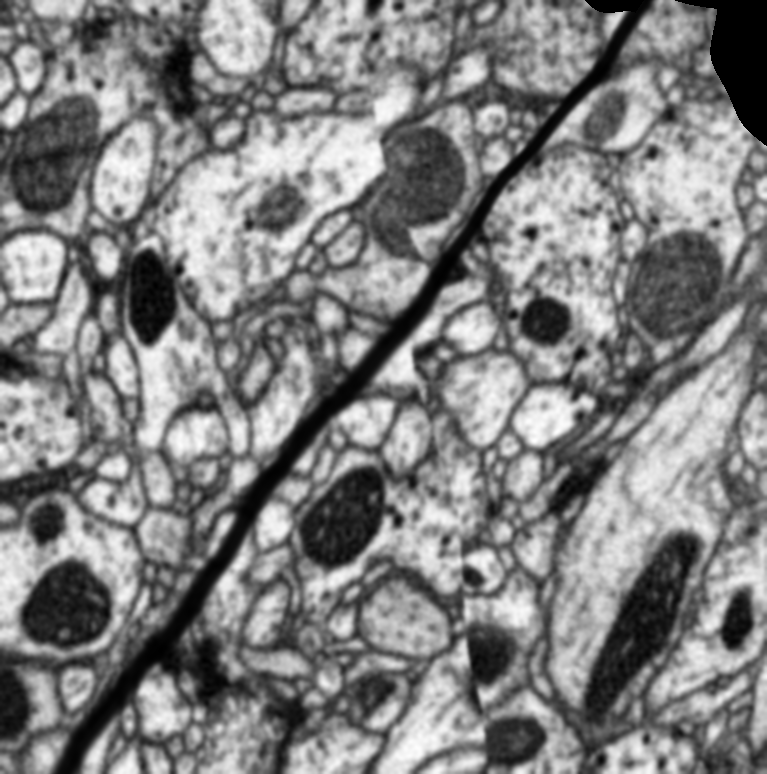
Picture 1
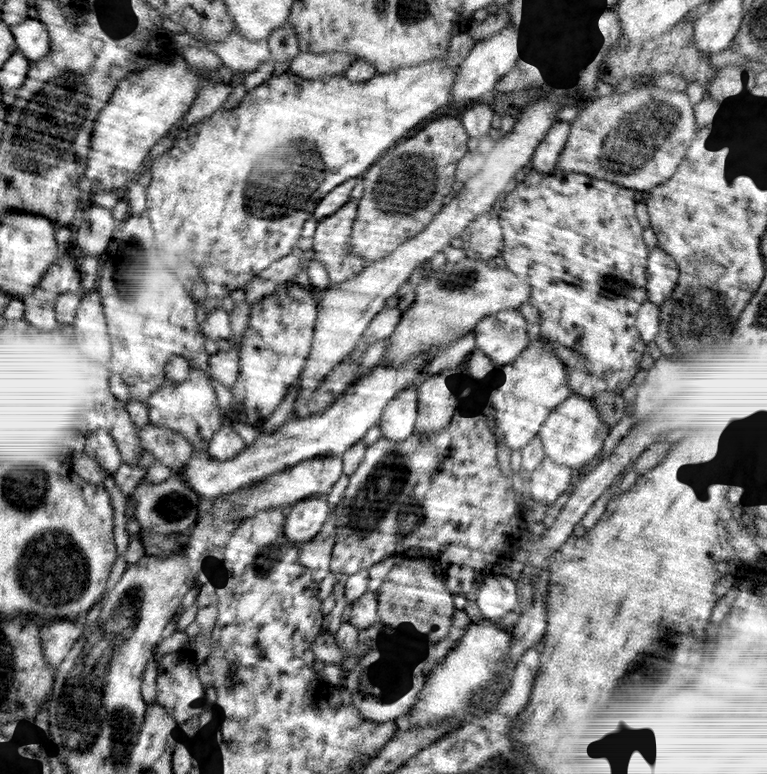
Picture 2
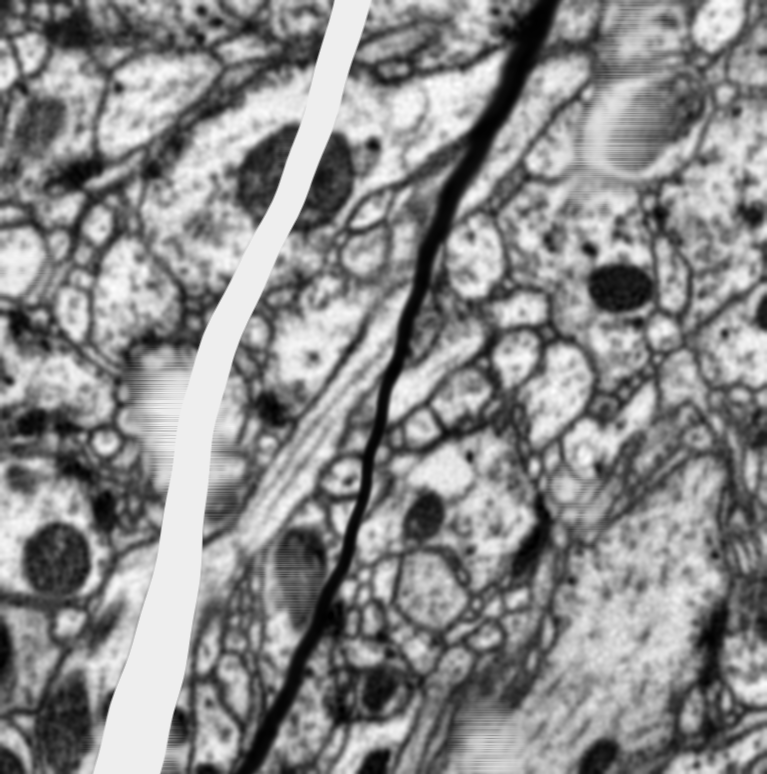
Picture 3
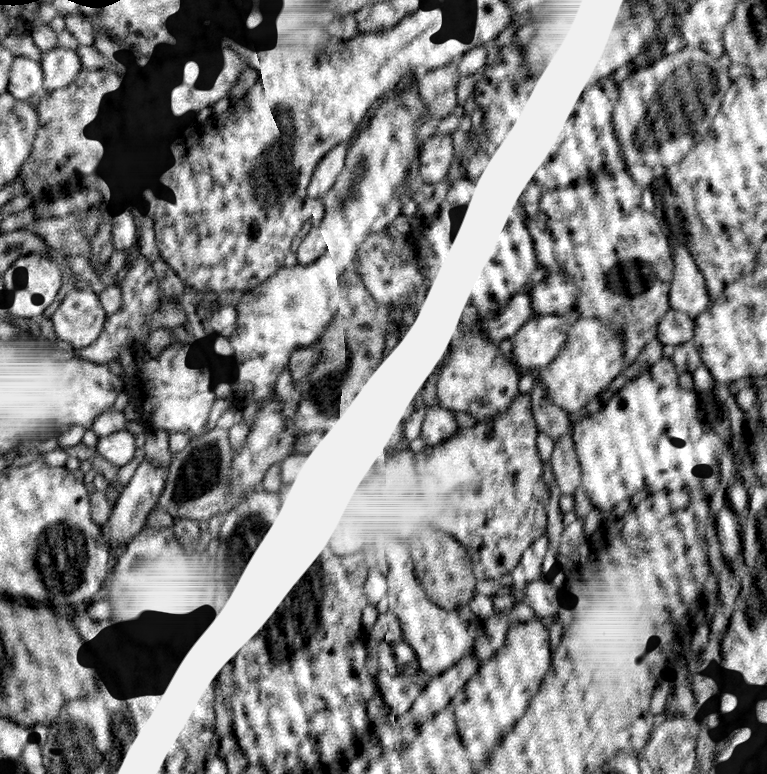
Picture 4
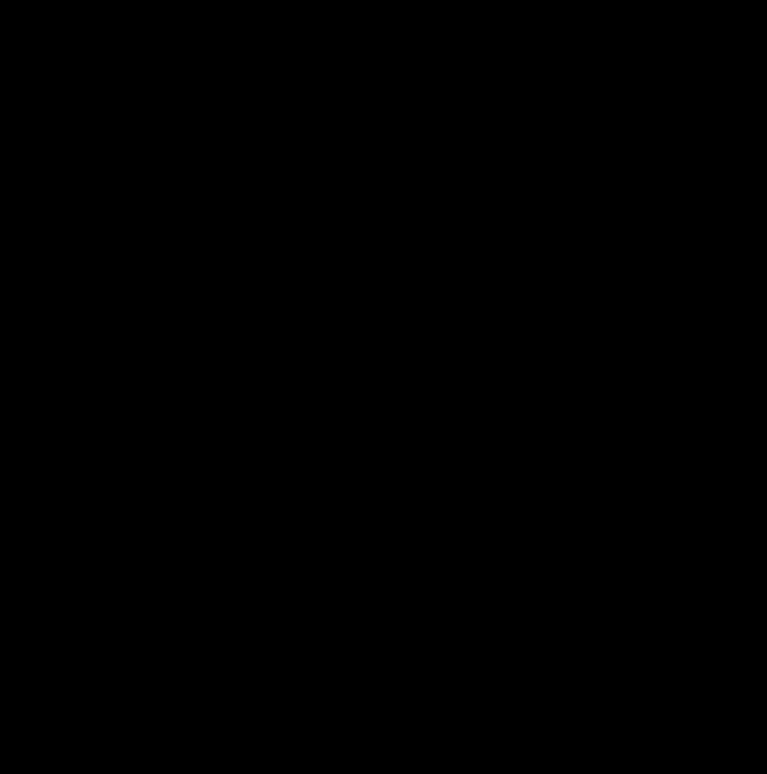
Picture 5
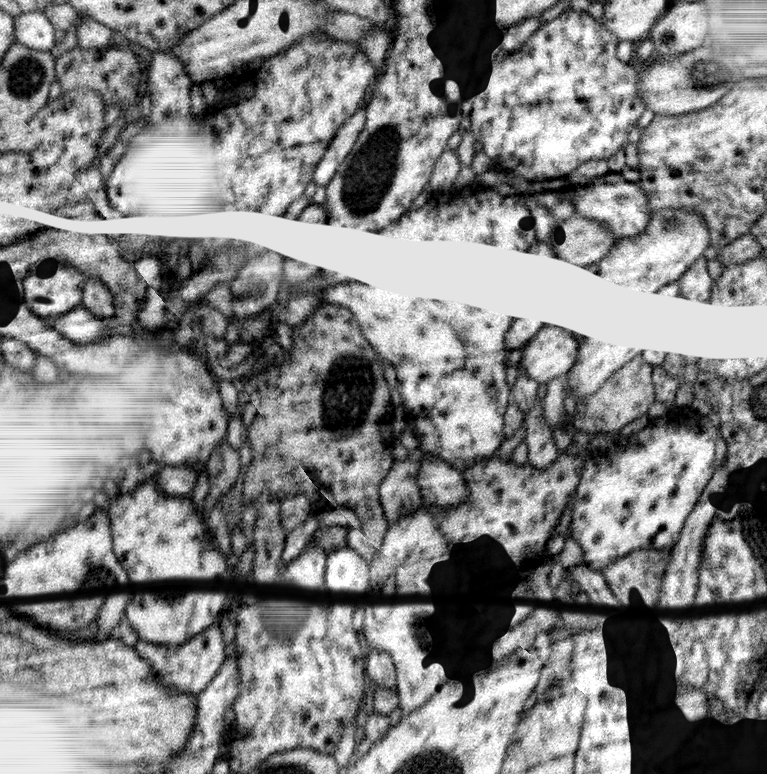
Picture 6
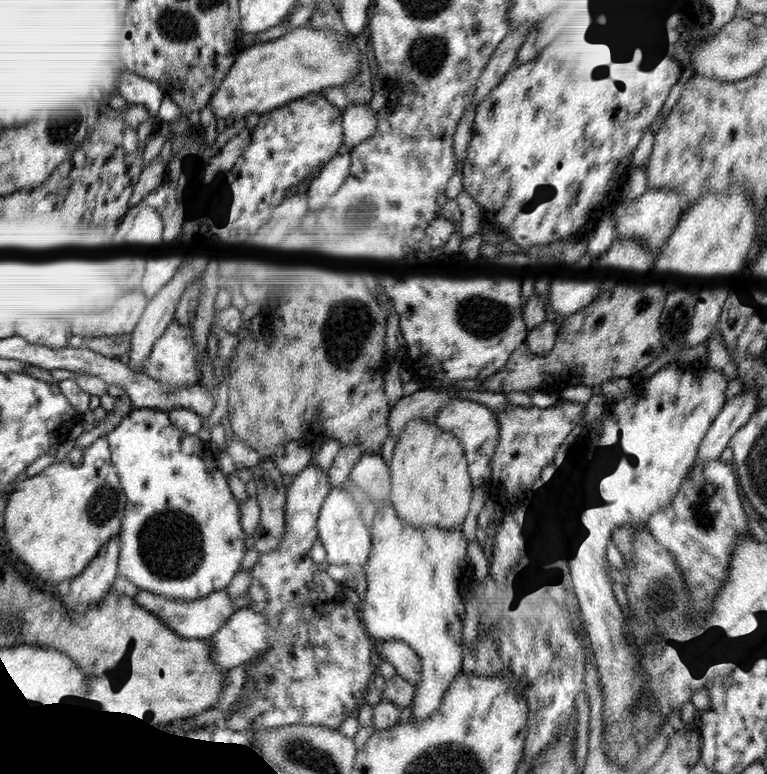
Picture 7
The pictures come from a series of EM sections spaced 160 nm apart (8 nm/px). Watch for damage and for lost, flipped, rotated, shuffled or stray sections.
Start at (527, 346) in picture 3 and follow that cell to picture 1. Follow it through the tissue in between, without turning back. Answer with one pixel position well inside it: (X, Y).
(473, 332)

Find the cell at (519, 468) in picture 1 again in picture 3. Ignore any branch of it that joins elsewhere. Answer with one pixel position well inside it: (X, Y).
(565, 488)

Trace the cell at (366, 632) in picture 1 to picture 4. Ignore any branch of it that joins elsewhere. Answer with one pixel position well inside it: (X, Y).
(442, 563)

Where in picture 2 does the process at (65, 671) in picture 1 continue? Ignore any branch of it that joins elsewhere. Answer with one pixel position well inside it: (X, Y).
(59, 638)

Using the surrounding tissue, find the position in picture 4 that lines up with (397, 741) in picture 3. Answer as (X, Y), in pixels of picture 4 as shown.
(417, 740)

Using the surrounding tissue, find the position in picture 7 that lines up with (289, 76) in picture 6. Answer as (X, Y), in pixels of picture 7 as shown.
(276, 129)

